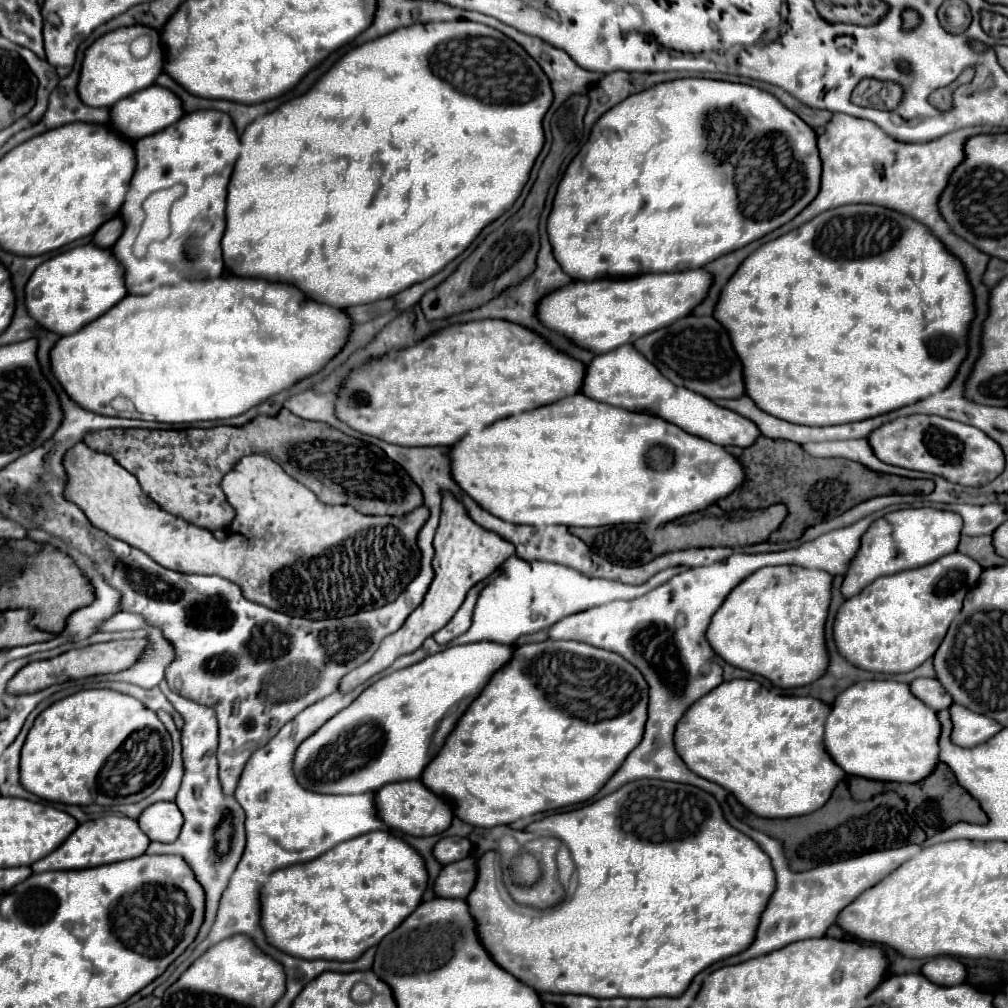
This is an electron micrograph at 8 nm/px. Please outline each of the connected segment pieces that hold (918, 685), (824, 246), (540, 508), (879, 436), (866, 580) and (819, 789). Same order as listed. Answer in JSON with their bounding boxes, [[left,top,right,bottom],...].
[[910,679,954,711],[714,205,974,427],[452,393,746,527],[868,415,1006,487],[842,507,962,597],[674,679,846,817]]

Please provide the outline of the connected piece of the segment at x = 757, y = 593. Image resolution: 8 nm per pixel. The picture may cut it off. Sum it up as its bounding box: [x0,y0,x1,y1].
[706,565,834,687]

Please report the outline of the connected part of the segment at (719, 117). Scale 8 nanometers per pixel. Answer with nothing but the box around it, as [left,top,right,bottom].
[548,78,822,281]

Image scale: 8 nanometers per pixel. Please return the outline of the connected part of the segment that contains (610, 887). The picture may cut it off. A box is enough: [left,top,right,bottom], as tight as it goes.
[468,779,776,999]

